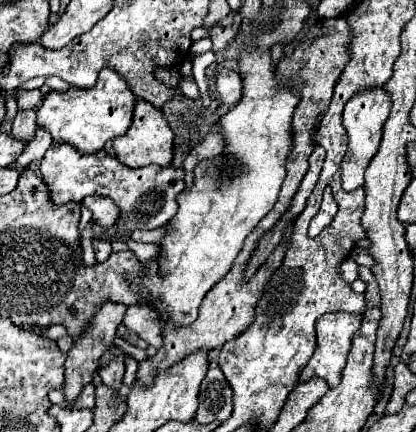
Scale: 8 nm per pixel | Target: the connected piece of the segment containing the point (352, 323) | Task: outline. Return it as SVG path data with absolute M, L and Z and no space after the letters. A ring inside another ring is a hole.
M329 313L317 321L317 349L309 359L307 367L301 371L299 381L309 381L311 377L321 377L333 389L339 385L345 359L351 349L351 339L361 327L359 315Z

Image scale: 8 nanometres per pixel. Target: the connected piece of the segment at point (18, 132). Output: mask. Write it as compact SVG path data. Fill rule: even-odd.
M27 109L27 111L17 111L15 119L13 119L13 137L19 137L25 141L25 145L33 139L35 135L35 109Z

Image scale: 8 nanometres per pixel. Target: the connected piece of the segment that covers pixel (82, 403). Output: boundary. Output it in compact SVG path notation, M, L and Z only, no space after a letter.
M89 383L85 391L81 391L79 403L75 403L75 409L93 409L95 407L95 385Z

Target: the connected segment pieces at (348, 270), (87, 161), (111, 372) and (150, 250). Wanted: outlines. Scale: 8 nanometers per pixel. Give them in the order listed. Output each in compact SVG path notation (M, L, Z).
M345 259L339 265L339 273L341 273L341 277L343 277L345 283L353 283L357 279L357 265L351 259Z
M57 143L49 147L45 157L39 163L41 179L45 185L49 185L51 203L62 205L67 202L80 203L87 195L105 195L111 197L119 209L121 215L117 219L117 231L123 235L131 233L139 227L155 229L163 227L175 213L177 213L177 201L175 195L179 195L185 189L183 183L183 169L181 167L159 167L159 165L147 165L141 169L129 169L123 163L119 163L115 157L107 155L103 149L91 155L79 153L69 143Z
M119 353L117 357L113 357L105 367L99 369L99 375L103 379L103 383L115 391L119 391L121 387L121 379L125 373L125 355Z
M133 239L127 241L127 247L137 255L137 259L145 265L149 263L153 257L159 255L159 245L157 243L151 243L151 245L143 245L143 243L135 243Z

